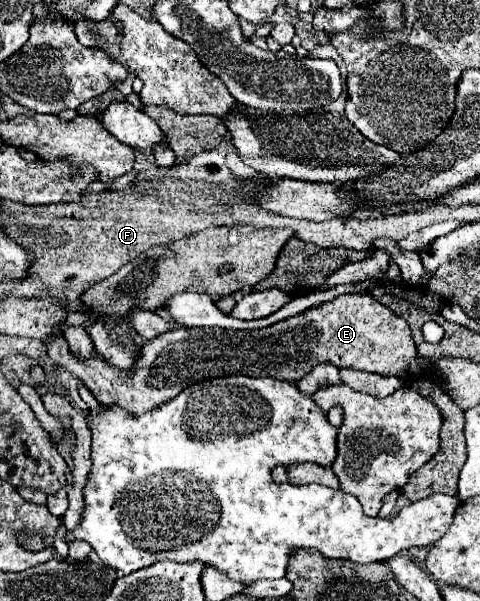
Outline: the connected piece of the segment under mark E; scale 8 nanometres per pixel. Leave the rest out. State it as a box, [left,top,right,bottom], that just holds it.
[49,294,423,416]

